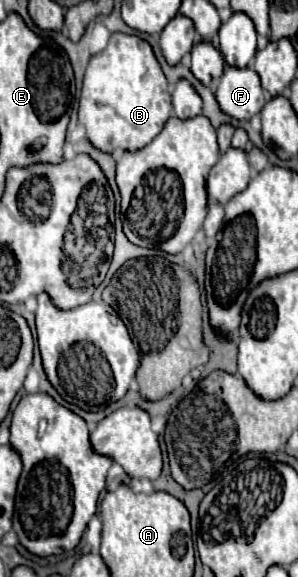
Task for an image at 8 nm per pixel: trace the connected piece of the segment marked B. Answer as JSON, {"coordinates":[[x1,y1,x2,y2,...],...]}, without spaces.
{"coordinates":[[112,34,110,42,104,52,90,58,86,74,84,74,84,86,80,96,80,108,78,108,78,122,86,128,88,142,98,148,100,152,116,152,116,150,128,150,136,152,148,146,164,128,164,124,170,118,172,102,168,94,168,82,162,74,162,68,150,48,148,42,128,36,128,34]]}

